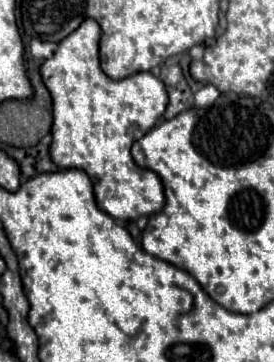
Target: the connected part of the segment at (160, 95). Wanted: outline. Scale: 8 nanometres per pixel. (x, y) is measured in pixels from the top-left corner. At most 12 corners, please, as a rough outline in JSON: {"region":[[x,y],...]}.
{"region":[[97,21],[41,65],[49,153],[89,175],[101,211],[157,213],[161,179],[131,145],[163,115],[149,71],[99,67]]}

